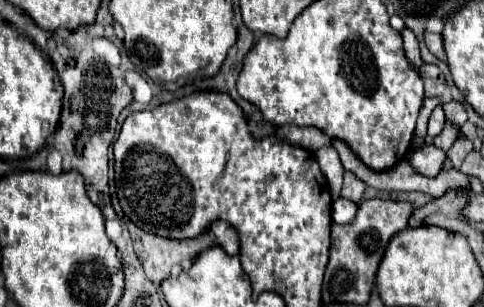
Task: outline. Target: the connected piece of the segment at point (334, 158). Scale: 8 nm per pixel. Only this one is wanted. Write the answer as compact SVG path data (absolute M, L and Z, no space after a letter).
M329 145L329 147L317 149L317 151L315 151L315 157L317 157L317 163L319 163L321 171L323 171L325 177L327 177L331 201L335 202L339 199L345 173L341 159L339 159L339 153Z

